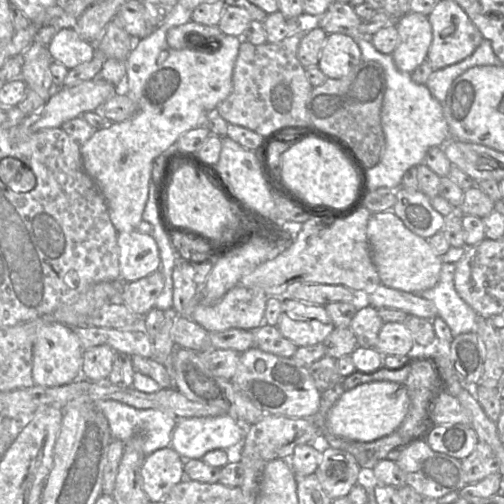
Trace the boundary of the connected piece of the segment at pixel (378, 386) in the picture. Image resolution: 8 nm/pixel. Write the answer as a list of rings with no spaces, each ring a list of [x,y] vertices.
[[[372,381],[344,391],[327,415],[329,431],[342,438],[371,442],[393,433],[407,415],[410,405],[404,385],[392,381]]]

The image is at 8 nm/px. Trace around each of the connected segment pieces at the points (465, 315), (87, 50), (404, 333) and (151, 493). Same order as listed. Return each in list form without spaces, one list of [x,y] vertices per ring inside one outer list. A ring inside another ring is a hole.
[[[451,246],[444,255],[440,256],[443,264],[437,284],[431,289],[421,293],[413,293],[420,295],[422,298],[428,299],[435,304],[438,316],[440,316],[449,326],[453,337],[462,333],[474,331],[477,323],[477,313],[459,296],[454,285],[456,263],[465,255],[466,249],[467,247]]]
[[[72,27],[60,28],[47,45],[52,61],[73,69],[92,60],[96,43],[82,39]]]
[[[384,322],[380,328],[376,350],[386,355],[408,355],[415,342],[410,330],[403,322]]]
[[[171,446],[156,450],[145,458],[141,478],[150,502],[162,502],[170,490],[184,479],[184,459]]]

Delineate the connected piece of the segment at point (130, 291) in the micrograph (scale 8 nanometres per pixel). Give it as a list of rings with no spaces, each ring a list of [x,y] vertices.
[[[160,270],[139,280],[125,283],[122,302],[132,312],[145,316],[152,308],[164,288],[164,276]]]

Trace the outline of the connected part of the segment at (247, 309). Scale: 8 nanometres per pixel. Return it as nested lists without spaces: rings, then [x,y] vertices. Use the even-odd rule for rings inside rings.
[[[238,284],[231,288],[215,304],[202,303],[198,299],[191,319],[208,332],[224,331],[231,328],[254,330],[263,323],[267,299],[268,295],[262,289]]]

